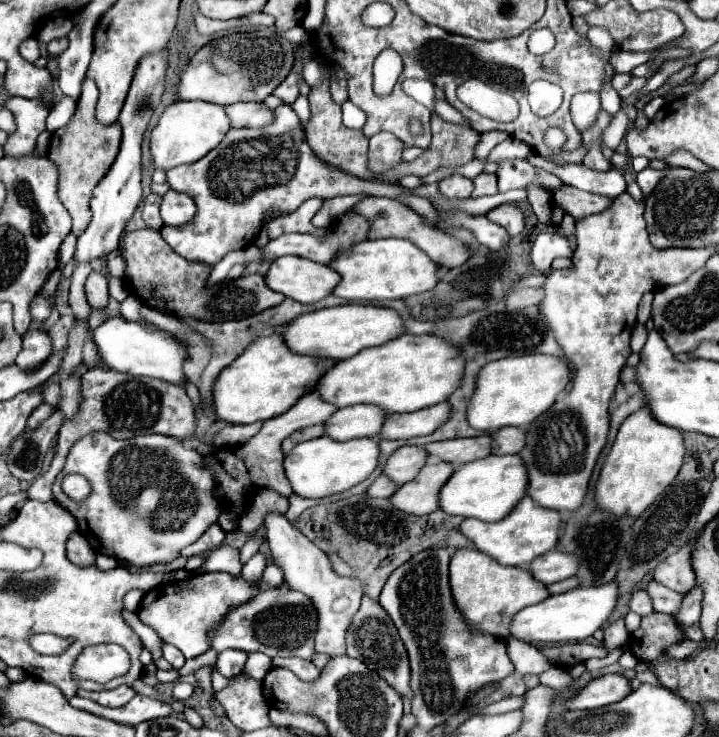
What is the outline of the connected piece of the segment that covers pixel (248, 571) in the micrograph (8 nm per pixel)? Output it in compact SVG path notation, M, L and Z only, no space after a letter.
M256 553L256 555L244 565L244 569L242 569L242 577L246 577L248 583L258 585L258 581L262 579L262 571L264 571L264 567L266 567L266 559L264 559L264 555L262 555L262 553Z

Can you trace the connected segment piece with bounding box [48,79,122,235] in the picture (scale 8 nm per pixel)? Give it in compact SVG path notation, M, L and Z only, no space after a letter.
M86 79L82 85L82 95L78 99L74 117L68 121L68 125L52 133L50 147L48 147L48 159L58 167L58 197L72 217L74 235L80 235L82 231L86 231L92 219L92 211L90 211L92 191L100 183L100 179L108 173L110 165L114 163L120 151L120 141L122 141L122 129L118 123L106 127L94 121L96 101L98 101L98 89L94 81Z

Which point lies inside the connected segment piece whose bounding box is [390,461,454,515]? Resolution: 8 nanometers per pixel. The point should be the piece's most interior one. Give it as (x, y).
(420, 496)

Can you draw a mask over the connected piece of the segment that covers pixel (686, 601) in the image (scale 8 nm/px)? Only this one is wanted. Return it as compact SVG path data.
M694 589L682 599L680 609L672 615L678 621L678 625L682 627L682 631L686 631L688 627L698 623L698 619L700 619L700 601L702 601L702 591Z

